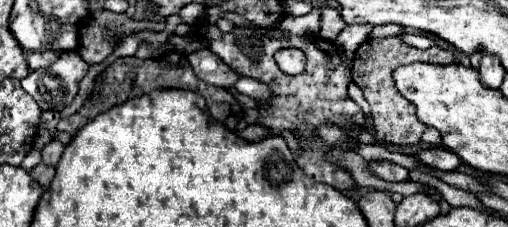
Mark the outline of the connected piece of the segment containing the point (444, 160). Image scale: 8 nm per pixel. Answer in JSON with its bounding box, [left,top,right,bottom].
[416,146,460,170]

